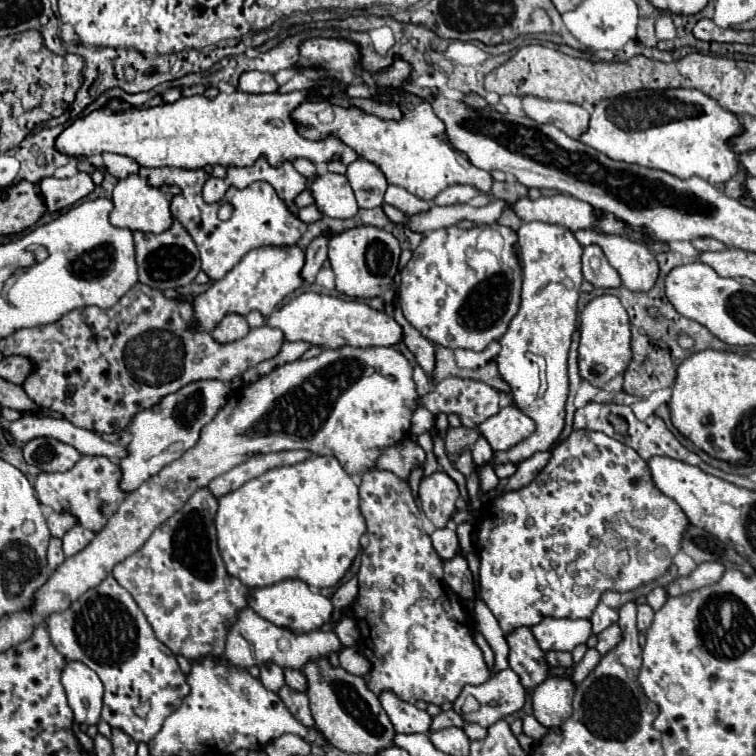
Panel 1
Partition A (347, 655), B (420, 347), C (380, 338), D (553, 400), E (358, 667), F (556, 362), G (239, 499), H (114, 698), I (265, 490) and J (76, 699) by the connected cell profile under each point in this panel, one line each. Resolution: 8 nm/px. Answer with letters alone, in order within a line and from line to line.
A E
B
C
D F
G I
H
J

